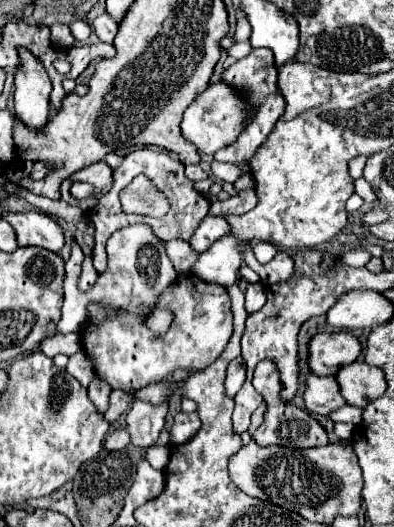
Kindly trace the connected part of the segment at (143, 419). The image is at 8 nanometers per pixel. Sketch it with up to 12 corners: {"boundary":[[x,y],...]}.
{"boundary":[[135,399],[127,413],[131,443],[151,447],[165,425],[167,405]]}

